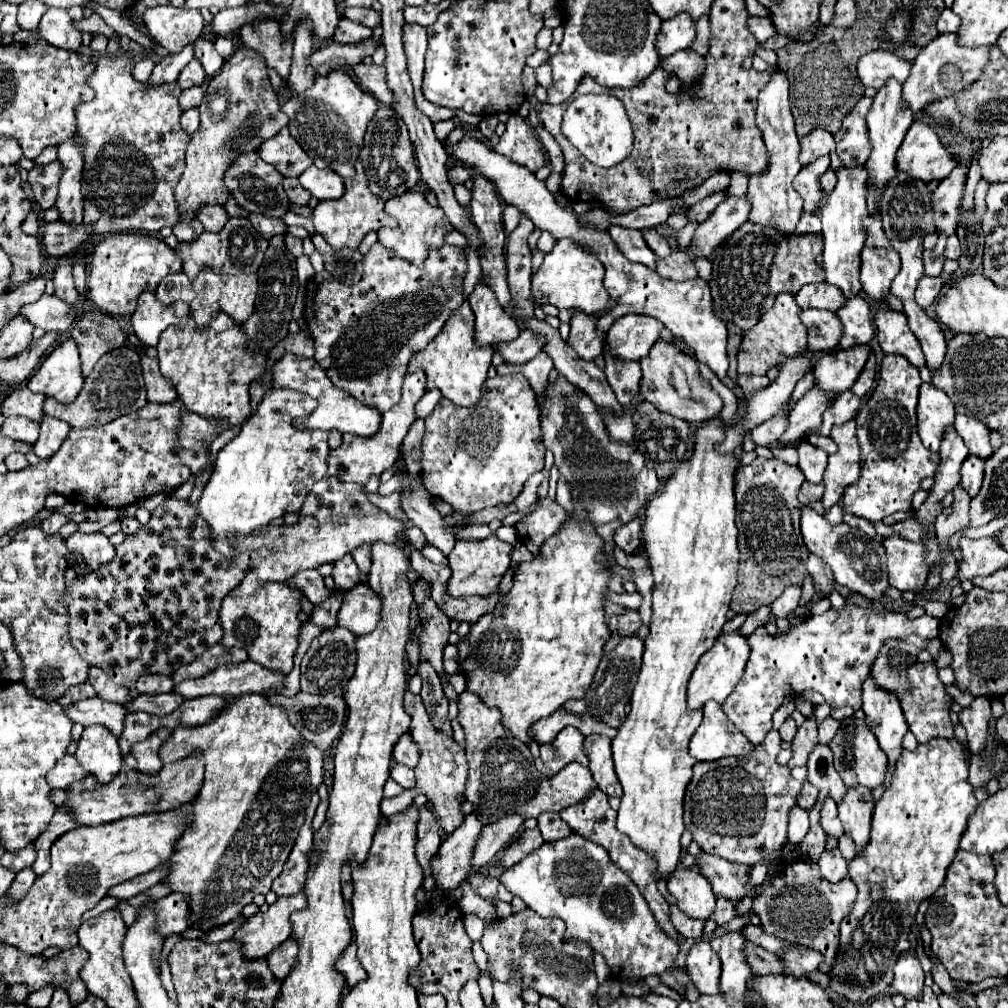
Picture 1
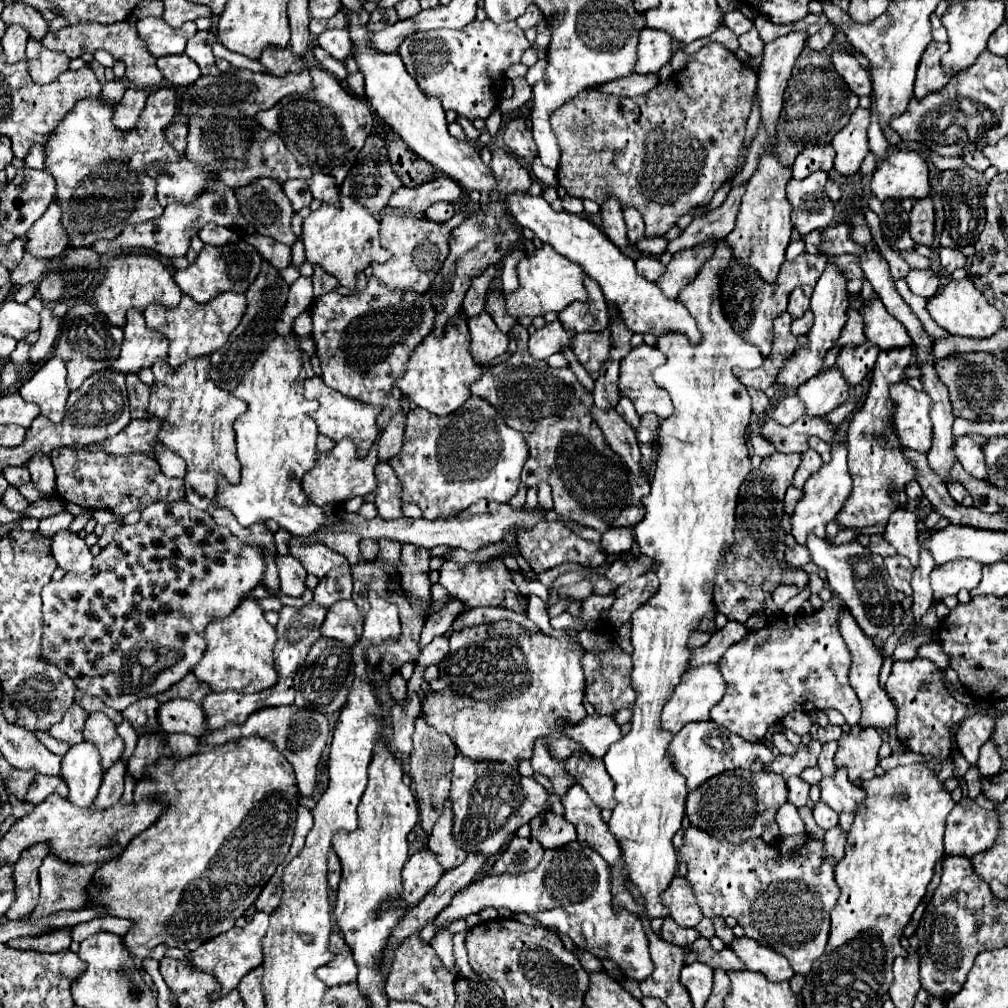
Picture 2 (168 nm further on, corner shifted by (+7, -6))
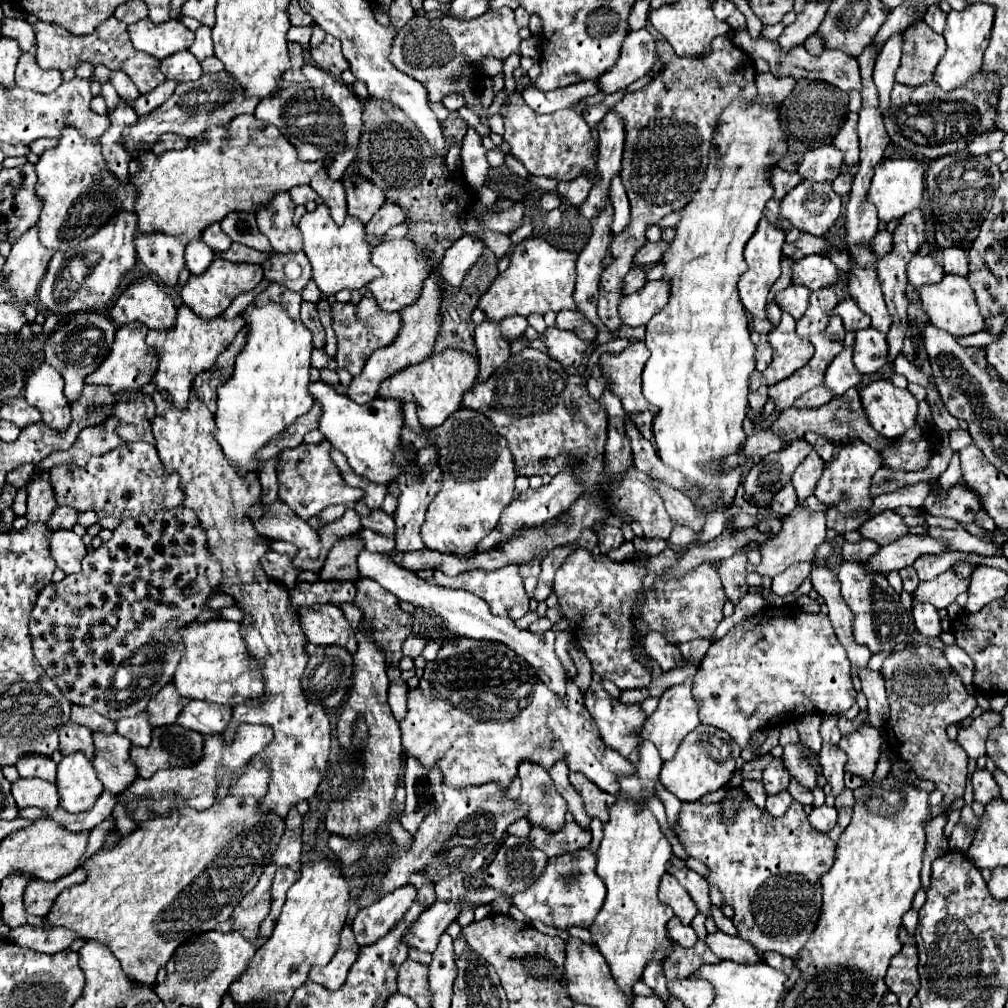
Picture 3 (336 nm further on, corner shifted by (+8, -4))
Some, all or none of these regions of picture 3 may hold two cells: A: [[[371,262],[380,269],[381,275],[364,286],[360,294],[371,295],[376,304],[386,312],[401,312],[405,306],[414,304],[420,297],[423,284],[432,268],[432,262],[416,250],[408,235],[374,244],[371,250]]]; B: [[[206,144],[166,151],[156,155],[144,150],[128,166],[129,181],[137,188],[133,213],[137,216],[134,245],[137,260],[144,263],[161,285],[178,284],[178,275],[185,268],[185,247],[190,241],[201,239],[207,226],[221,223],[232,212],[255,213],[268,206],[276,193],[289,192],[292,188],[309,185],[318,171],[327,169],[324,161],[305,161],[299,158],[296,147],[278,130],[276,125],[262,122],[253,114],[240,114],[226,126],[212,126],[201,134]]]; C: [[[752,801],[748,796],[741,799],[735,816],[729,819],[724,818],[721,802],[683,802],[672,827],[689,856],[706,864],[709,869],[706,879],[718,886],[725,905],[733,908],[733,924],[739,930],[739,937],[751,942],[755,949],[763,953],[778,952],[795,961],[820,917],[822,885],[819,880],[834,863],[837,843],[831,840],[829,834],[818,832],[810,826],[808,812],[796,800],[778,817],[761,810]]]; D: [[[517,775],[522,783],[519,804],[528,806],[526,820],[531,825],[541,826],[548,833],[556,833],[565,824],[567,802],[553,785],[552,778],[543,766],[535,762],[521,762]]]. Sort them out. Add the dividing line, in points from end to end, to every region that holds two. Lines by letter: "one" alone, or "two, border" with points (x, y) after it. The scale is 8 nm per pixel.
A: one
B: two, border (136, 232), (162, 231), (177, 237), (184, 247)
C: one
D: one

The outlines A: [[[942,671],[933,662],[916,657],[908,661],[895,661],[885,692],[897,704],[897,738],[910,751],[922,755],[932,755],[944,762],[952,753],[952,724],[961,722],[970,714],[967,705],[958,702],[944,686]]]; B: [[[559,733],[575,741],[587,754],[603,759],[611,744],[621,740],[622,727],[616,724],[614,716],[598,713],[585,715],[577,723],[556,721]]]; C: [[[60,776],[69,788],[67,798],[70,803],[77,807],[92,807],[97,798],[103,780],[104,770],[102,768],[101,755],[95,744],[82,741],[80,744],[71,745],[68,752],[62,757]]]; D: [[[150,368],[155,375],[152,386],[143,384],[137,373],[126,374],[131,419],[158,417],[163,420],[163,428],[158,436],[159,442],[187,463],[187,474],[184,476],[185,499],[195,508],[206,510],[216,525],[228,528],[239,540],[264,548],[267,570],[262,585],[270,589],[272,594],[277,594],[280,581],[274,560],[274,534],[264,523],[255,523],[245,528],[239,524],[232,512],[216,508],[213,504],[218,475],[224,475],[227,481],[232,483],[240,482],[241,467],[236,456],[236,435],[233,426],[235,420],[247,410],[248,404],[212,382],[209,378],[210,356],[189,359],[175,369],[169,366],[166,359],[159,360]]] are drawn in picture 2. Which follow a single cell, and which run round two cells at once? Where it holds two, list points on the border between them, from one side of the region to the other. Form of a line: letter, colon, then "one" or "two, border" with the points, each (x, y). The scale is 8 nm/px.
A: one
B: one
C: one
D: two, border (152, 386), (147, 406), (147, 410), (152, 416)

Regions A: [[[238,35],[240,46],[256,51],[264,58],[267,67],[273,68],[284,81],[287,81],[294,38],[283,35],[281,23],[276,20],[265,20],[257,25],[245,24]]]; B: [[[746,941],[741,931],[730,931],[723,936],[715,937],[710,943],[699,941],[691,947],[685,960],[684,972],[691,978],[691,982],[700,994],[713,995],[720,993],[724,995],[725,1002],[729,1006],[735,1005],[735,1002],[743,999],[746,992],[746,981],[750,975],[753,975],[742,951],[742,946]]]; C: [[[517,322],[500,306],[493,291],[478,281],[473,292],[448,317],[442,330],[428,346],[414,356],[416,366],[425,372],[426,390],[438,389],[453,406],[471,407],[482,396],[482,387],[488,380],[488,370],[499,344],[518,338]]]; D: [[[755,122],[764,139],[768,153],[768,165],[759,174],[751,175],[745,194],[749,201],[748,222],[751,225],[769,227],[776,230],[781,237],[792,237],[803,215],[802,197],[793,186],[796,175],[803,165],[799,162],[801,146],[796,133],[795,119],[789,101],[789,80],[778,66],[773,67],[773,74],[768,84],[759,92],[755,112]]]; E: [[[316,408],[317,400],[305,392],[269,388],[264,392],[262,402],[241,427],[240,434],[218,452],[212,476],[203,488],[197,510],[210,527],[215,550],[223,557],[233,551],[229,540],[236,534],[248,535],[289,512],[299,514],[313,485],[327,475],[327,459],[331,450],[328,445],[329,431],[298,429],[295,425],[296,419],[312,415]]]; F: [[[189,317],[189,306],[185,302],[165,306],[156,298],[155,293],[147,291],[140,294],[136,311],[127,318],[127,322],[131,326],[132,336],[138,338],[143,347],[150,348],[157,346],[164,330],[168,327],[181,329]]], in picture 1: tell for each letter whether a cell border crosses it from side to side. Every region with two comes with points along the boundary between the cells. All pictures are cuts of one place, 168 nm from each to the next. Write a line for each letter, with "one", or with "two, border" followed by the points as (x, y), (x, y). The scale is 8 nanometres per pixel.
A: one
B: two, border (709, 943), (720, 960), (719, 992)
C: two, border (467, 298), (474, 315), (473, 340), (478, 346), (489, 345), (495, 348)
D: one
E: one
F: one

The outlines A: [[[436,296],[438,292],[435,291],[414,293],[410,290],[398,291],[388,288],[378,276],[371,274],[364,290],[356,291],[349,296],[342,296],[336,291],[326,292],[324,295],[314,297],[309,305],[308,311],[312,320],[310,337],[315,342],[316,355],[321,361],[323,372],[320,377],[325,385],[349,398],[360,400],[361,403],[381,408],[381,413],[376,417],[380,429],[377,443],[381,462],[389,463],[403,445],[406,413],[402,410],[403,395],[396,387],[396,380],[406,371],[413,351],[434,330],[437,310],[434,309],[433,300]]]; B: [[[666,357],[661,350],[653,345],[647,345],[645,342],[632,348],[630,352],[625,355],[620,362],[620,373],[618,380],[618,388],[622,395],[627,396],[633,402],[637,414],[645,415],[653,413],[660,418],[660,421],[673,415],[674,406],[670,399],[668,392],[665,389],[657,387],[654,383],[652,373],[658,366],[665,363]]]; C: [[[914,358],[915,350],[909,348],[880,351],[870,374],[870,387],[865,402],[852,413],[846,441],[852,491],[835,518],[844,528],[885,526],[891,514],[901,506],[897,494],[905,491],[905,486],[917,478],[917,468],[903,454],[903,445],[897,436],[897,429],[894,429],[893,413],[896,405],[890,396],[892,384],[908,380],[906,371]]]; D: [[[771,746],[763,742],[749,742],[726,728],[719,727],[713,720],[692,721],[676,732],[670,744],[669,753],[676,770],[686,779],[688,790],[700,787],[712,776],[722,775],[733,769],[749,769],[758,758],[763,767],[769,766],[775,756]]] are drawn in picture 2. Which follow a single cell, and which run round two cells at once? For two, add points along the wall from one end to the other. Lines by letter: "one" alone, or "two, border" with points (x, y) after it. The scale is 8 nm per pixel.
A: one
B: one
C: one
D: one

